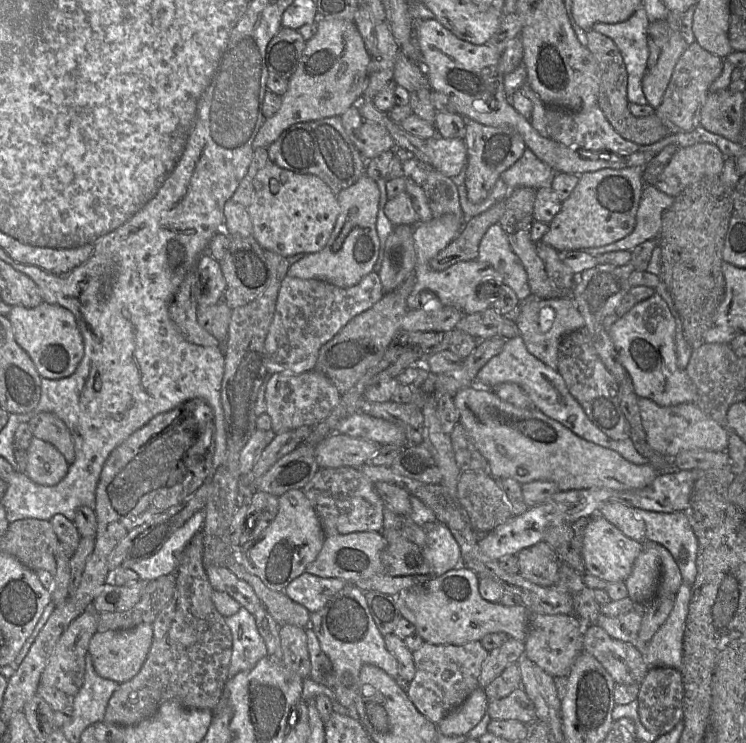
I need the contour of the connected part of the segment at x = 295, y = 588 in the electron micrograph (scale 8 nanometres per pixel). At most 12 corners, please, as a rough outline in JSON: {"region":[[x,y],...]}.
{"region":[[305,572],[284,593],[313,613],[347,584]]}

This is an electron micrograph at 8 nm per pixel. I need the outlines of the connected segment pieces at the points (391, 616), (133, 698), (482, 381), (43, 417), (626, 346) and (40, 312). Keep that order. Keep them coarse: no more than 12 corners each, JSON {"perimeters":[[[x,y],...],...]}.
{"perimeters":[[[366,591],[373,620],[383,636],[402,615],[394,596]],[[201,531],[179,559],[147,658],[104,721],[166,701],[215,711],[232,635],[212,601]],[[521,336],[480,369],[476,385],[517,384],[533,408],[582,439],[649,463],[630,438],[611,439],[591,422],[562,376]],[[51,412],[28,422],[33,437],[52,444],[70,465],[75,451],[66,424]],[[657,292],[608,333],[639,398],[696,404]],[[12,306],[16,342],[41,377],[75,371],[84,347],[69,310]]]}

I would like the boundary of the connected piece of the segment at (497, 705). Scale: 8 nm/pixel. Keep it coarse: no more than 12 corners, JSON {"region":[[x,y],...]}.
{"region":[[522,688],[489,701],[494,720],[536,721],[534,705]]}

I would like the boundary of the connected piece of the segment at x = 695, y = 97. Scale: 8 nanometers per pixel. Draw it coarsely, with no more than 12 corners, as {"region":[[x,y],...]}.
{"region":[[690,44],[654,109],[672,133],[700,126],[723,59]]}

